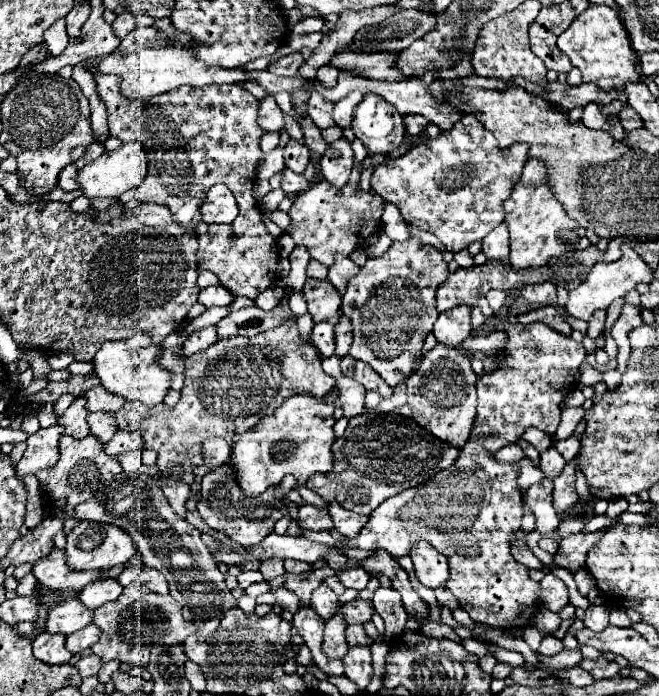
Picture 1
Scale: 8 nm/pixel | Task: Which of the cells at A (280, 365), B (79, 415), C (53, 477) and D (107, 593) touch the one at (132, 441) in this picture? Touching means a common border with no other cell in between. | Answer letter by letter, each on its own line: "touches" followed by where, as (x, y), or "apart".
A: touches (142, 437)
B: apart
C: touches (107, 454)
D: apart

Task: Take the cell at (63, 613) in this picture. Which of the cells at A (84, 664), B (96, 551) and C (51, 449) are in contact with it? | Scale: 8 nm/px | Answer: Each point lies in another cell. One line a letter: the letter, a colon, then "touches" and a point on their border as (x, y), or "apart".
A: apart
B: apart
C: apart

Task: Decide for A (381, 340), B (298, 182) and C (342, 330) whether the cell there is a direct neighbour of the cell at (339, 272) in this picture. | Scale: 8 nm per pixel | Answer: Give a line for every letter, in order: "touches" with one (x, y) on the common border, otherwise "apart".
A: touches (350, 280)
B: apart
C: apart

